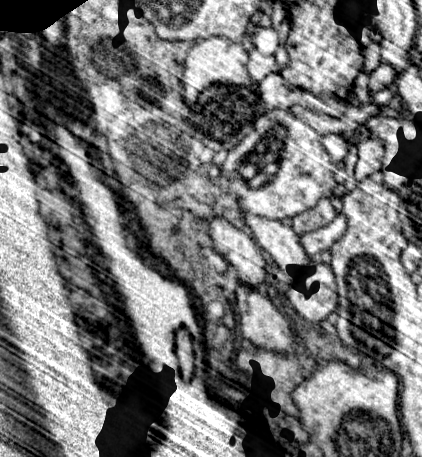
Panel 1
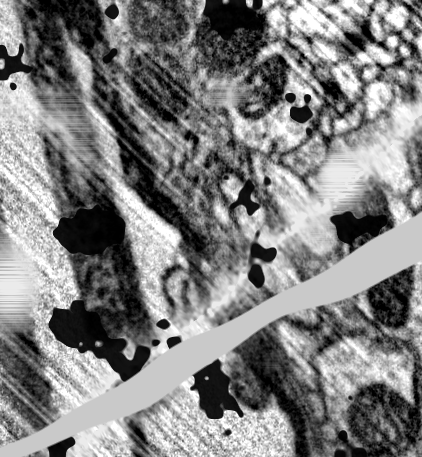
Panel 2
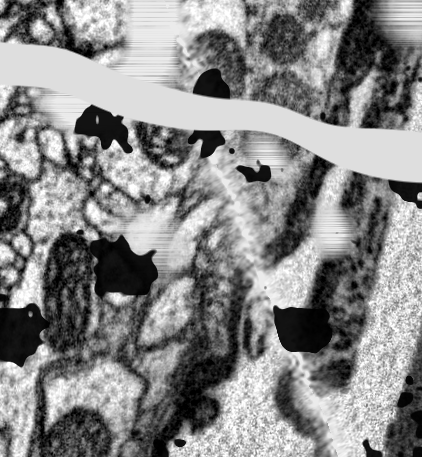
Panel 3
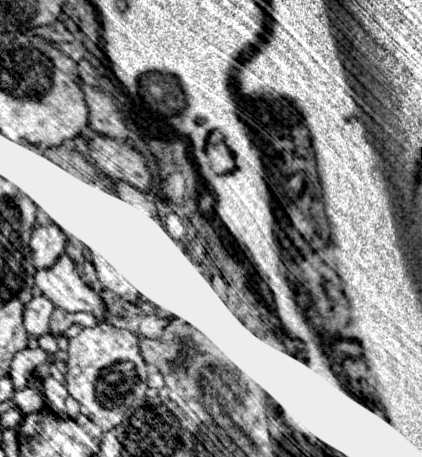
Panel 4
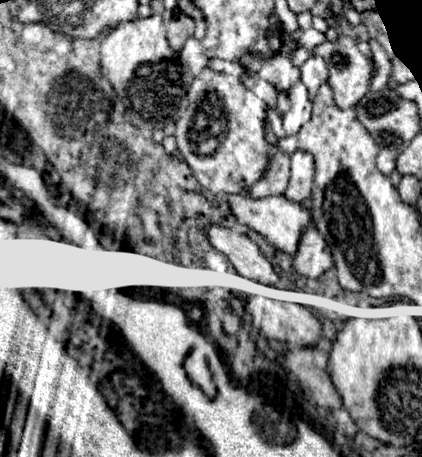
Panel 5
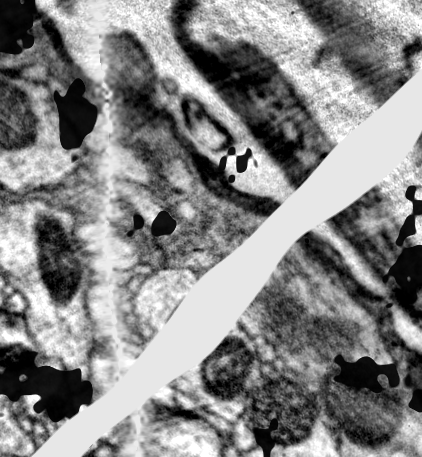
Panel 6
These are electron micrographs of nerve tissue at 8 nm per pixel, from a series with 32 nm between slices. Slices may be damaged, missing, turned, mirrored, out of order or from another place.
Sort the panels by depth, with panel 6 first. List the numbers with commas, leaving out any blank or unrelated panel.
6, 4, 5, 2, 3, 1

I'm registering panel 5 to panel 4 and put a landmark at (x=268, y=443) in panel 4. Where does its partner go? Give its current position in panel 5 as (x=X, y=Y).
(x=41, y=141)

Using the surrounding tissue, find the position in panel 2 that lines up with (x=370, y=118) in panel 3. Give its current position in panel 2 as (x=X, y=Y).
(x=70, y=94)

